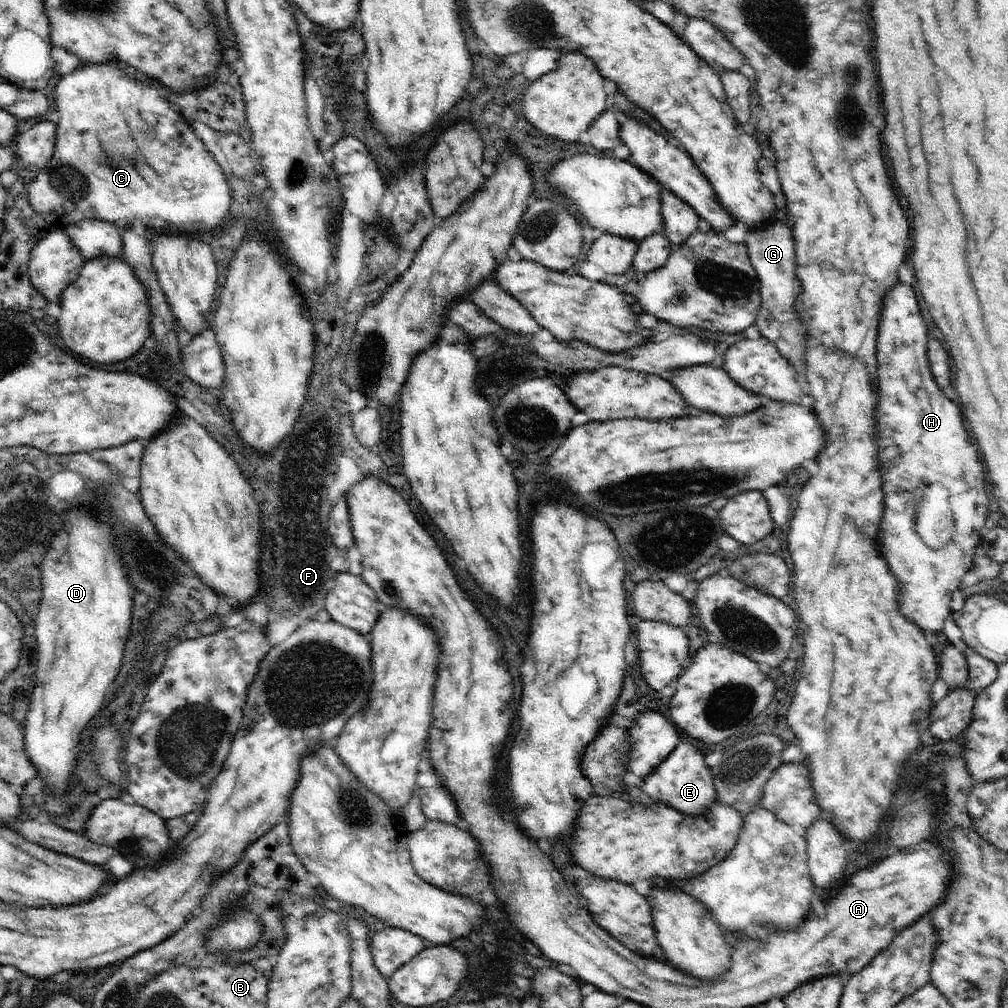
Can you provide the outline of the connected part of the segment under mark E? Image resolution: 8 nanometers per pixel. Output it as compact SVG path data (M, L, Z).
M688 740L680 741L677 747L644 780L642 790L656 802L662 802L679 813L691 817L705 815L717 803L717 792L713 783L711 768L704 763L704 755L696 750Z

